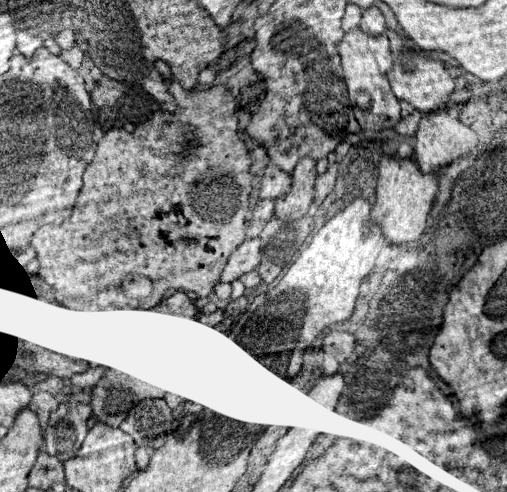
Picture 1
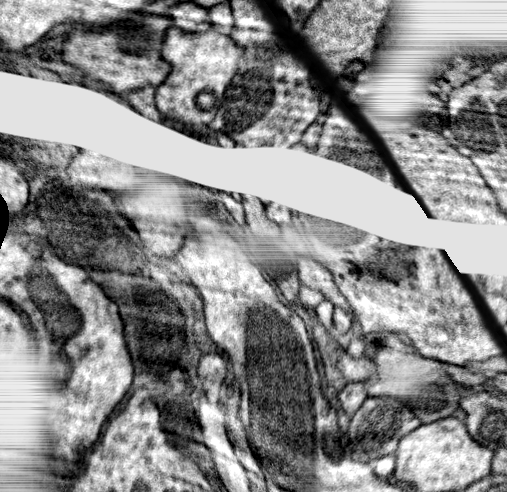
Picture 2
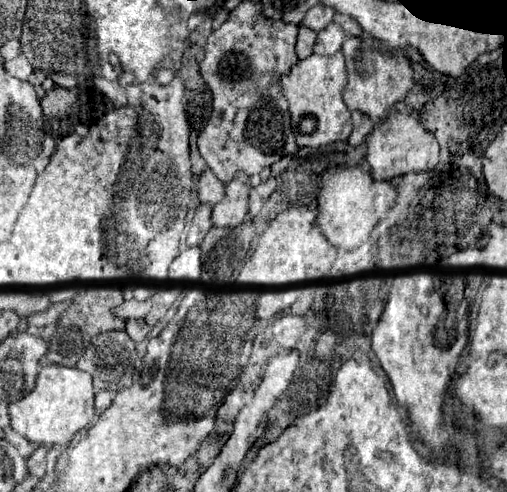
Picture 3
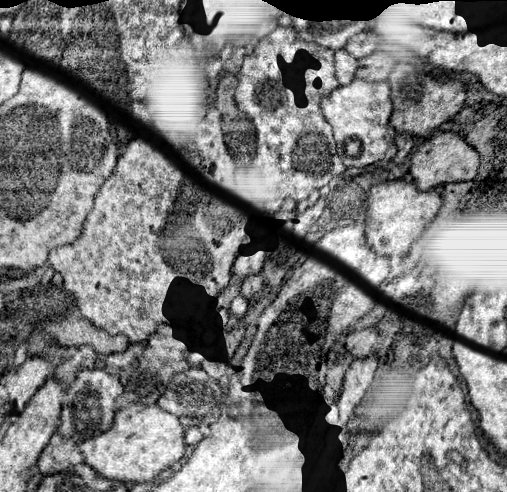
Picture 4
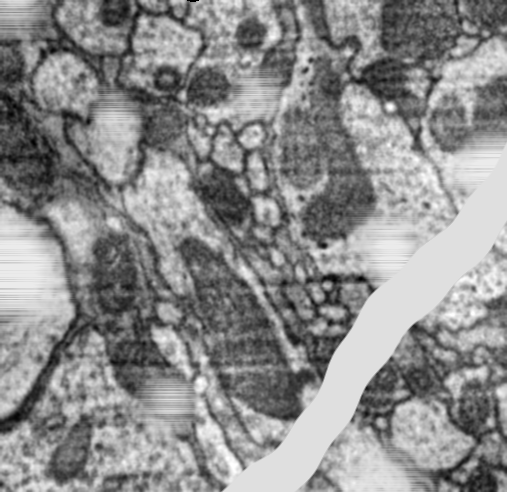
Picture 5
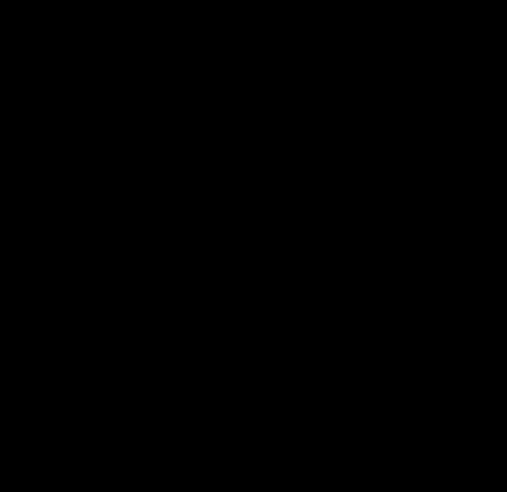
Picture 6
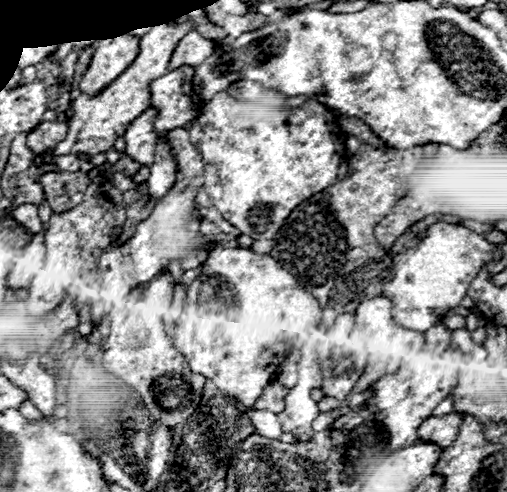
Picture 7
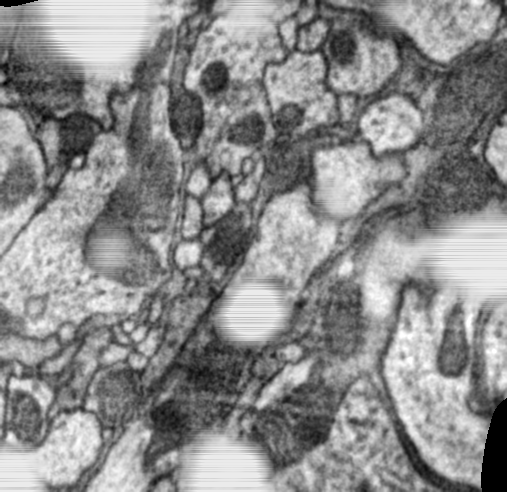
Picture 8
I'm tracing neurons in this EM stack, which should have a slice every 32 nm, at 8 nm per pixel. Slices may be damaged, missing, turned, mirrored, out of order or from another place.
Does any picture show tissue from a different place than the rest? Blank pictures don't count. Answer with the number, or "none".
7

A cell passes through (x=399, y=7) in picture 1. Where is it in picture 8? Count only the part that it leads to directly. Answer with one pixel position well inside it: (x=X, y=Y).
(x=444, y=20)

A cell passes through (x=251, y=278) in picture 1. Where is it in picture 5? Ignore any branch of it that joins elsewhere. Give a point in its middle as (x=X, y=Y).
(x=261, y=235)

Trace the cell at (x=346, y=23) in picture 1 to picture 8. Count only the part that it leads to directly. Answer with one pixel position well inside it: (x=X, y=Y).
(x=288, y=30)

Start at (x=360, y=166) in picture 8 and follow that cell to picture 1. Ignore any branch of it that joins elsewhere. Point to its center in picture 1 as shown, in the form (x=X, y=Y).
(x=403, y=195)

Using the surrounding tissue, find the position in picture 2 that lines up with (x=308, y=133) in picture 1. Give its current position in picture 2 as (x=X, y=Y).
(x=265, y=127)

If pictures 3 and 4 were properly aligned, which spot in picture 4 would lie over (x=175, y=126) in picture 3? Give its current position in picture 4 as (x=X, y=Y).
(x=218, y=161)

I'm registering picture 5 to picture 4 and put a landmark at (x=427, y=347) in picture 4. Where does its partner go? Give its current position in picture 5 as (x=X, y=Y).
(x=103, y=315)

